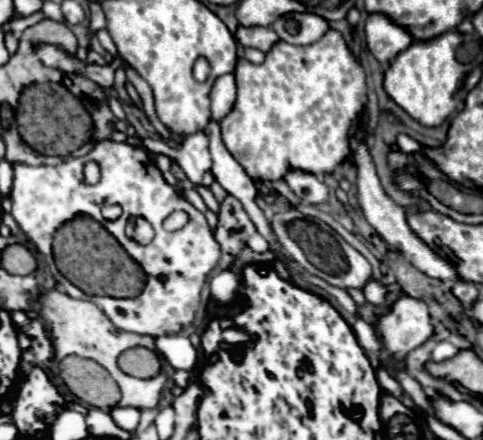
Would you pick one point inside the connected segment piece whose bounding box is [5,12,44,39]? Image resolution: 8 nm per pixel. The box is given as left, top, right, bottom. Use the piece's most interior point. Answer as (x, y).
(17, 26)

